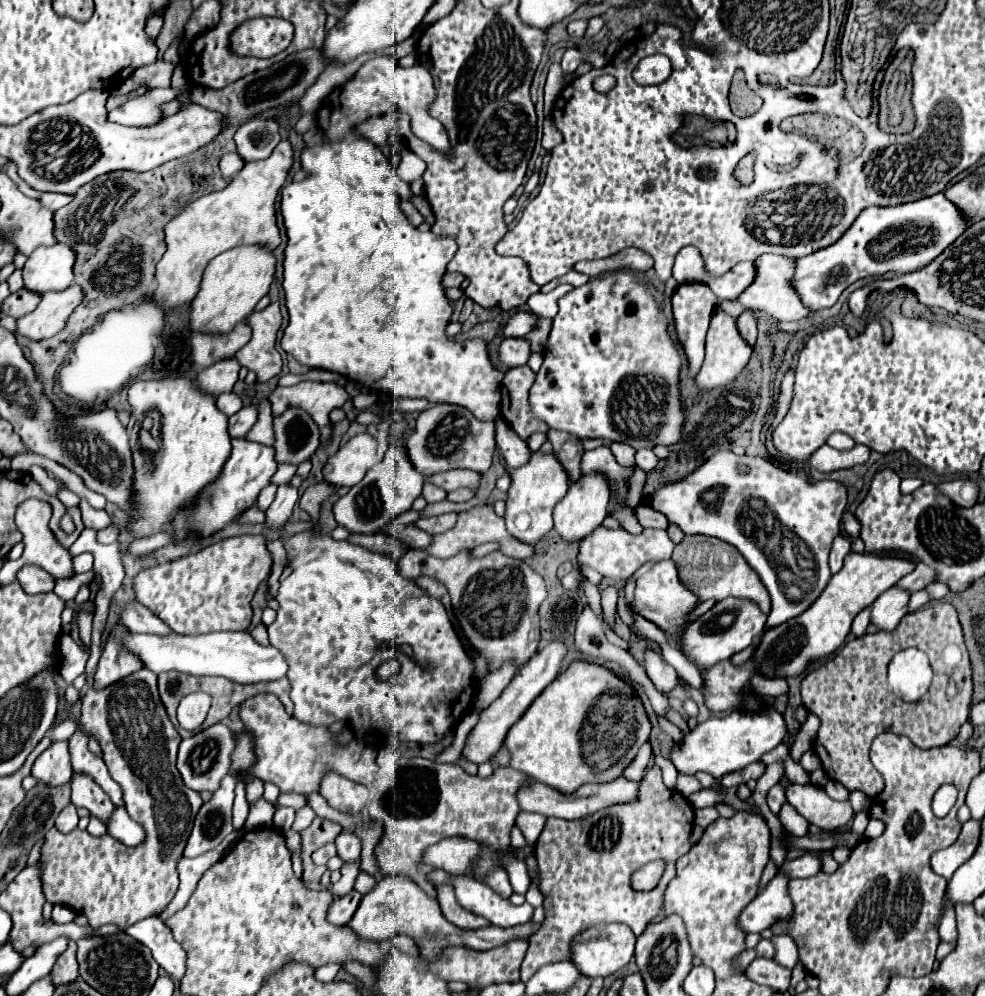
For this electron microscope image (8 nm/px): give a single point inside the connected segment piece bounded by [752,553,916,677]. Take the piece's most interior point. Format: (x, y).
(786, 650)

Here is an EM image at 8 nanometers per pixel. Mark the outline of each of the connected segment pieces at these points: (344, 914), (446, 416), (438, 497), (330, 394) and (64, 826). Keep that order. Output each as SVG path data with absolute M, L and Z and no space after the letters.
M350 891L344 899L334 899L330 905L330 911L328 911L328 921L332 925L348 925L352 915L358 909L360 899L362 899L362 895L358 891Z
M434 405L420 413L420 417L416 419L414 433L408 437L408 441L404 441L404 447L414 469L424 477L448 469L472 469L476 473L484 473L488 471L492 455L496 451L492 427L494 421L480 423L478 419L472 419L472 415L464 411L464 407Z
M425 483L422 496L427 503L435 503L445 500L447 492L431 483Z
M304 381L292 387L276 387L268 397L272 403L272 415L282 415L286 409L302 409L320 429L320 443L326 445L332 439L330 411L340 409L348 399L348 391L334 383Z
M68 805L56 819L56 829L62 833L70 833L72 829L78 827L78 813L74 805Z

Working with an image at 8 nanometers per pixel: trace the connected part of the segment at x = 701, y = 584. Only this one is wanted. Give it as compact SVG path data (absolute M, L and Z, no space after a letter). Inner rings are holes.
M686 535L680 545L674 547L672 559L676 561L678 573L682 583L694 591L700 601L706 599L724 599L724 597L746 597L760 605L764 613L770 611L770 595L760 581L758 573L746 563L746 559L740 555L740 551L726 541L714 539L714 537L702 537L702 535Z

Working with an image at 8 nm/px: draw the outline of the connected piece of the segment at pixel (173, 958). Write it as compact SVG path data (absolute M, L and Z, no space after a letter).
M150 917L144 921L134 923L126 929L130 937L134 937L138 943L146 945L152 955L156 957L156 963L171 975L172 979L180 980L184 976L184 953L180 951L180 945L172 939L172 933L162 925L162 919Z

